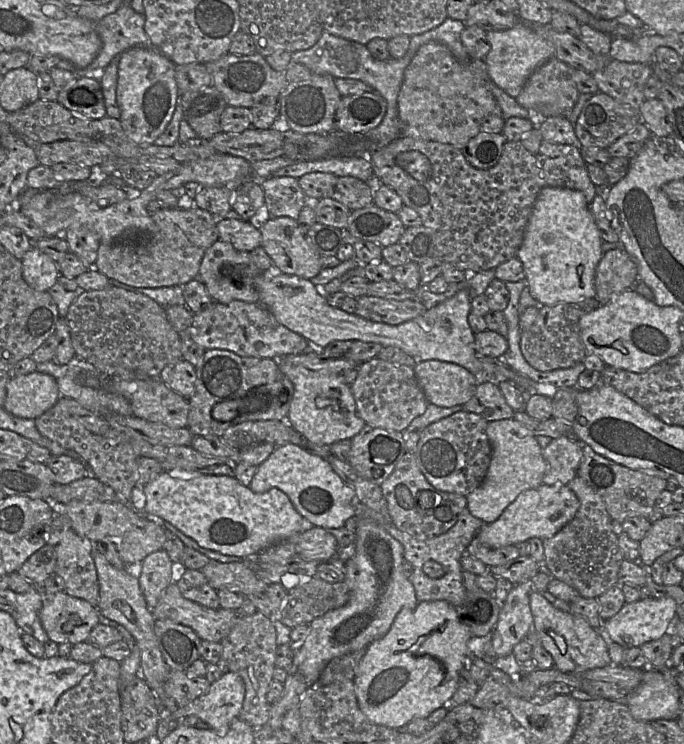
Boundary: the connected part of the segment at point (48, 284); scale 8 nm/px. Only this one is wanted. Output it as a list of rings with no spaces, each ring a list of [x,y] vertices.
[[[34,245],[24,254],[21,263],[24,280],[36,291],[48,291],[60,277],[58,264]]]

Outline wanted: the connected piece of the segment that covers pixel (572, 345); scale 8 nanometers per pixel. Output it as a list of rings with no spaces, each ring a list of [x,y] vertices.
[[[586,298],[554,306],[543,305],[534,323],[521,332],[520,349],[525,360],[533,368],[542,372],[570,368],[583,362],[587,352],[580,338],[579,322],[583,315],[599,306],[601,304],[596,298]]]

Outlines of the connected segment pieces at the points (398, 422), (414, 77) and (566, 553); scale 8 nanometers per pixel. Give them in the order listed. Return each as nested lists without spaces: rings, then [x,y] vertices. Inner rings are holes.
[[[373,358],[359,364],[358,374],[350,388],[356,409],[364,422],[372,427],[403,432],[429,404],[417,383],[414,368]]]
[[[436,41],[423,44],[416,52],[404,72],[404,78],[397,98],[401,136],[450,144],[462,150],[467,142],[481,133],[502,132],[504,118],[491,91],[491,79],[484,60],[457,60],[446,45]]]
[[[578,475],[567,485],[577,496],[580,506],[569,523],[553,537],[542,540],[544,565],[554,578],[574,588],[581,597],[598,598],[618,582],[624,561],[618,536],[611,529],[612,518],[601,496]]]

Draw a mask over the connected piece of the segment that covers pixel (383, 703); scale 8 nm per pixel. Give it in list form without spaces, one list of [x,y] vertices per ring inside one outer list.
[[[422,601],[419,602],[414,609],[402,608],[396,615],[390,630],[384,636],[373,641],[366,648],[365,655],[357,667],[353,682],[360,710],[371,722],[375,724],[389,728],[399,728],[406,725],[413,719],[428,718],[428,716],[435,710],[447,706],[456,691],[459,672],[466,665],[466,662],[469,659],[469,641],[471,637],[472,635],[468,626],[459,619],[456,608],[447,601]]]

